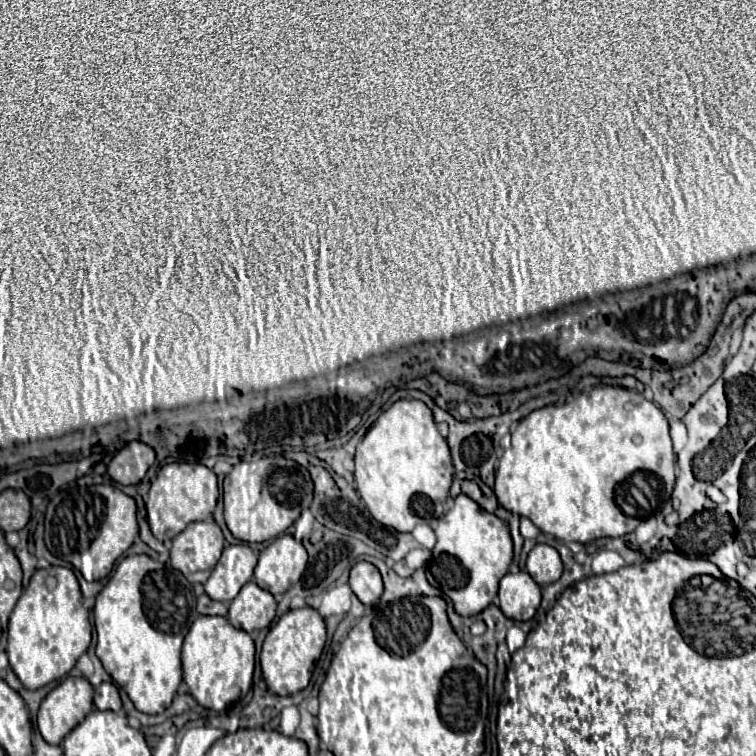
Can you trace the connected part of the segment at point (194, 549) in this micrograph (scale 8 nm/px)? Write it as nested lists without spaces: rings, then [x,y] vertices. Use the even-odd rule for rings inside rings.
[[[193,522],[173,538],[171,566],[191,584],[205,582],[221,558],[225,538],[221,528],[211,522]]]

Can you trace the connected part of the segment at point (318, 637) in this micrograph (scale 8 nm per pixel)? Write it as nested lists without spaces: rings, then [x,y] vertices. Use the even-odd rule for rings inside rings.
[[[305,606],[299,610],[285,612],[269,630],[261,650],[261,670],[267,688],[277,696],[289,696],[307,688],[315,660],[321,656],[325,646],[325,622],[317,610]]]

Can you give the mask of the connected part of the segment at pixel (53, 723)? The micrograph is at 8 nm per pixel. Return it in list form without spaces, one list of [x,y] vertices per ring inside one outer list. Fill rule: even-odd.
[[[65,678],[41,702],[37,724],[49,744],[61,744],[63,738],[83,722],[93,710],[93,686],[83,678]]]

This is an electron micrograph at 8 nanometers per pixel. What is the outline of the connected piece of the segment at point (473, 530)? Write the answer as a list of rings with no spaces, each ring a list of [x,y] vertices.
[[[459,494],[455,506],[439,520],[435,534],[437,544],[429,560],[429,572],[439,590],[451,598],[459,616],[479,614],[495,600],[499,580],[507,574],[513,560],[513,542],[505,522],[495,514],[487,514],[465,494]]]

